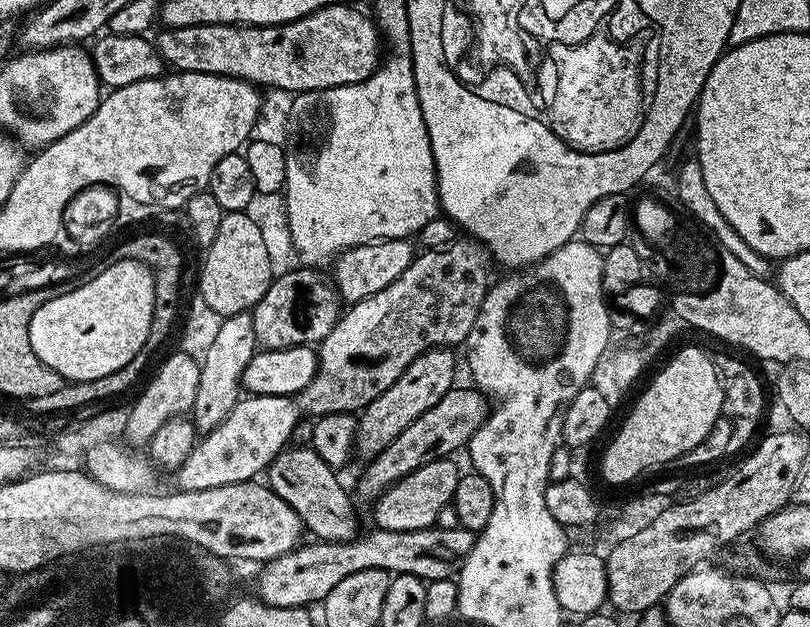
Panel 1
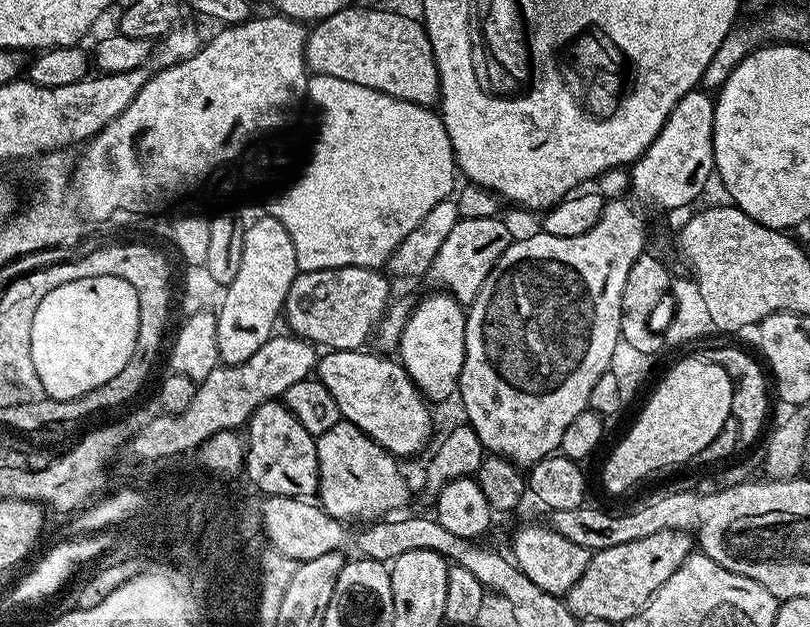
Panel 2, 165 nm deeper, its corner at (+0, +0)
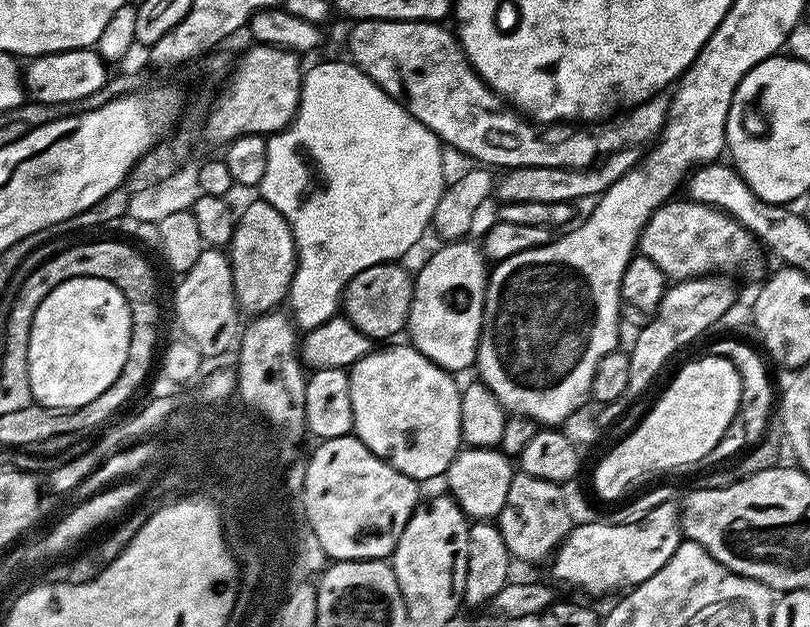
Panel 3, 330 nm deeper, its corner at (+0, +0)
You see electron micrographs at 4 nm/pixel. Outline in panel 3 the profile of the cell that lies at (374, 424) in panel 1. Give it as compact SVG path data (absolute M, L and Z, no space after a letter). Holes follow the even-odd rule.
M471 239L453 240L441 243L426 266L415 273L413 298L409 306L409 316L406 325L407 339L430 362L450 373L461 374L467 368L471 369L476 362L476 351L480 345L480 331L484 325L484 295L488 289L489 265L479 247L471 244Z

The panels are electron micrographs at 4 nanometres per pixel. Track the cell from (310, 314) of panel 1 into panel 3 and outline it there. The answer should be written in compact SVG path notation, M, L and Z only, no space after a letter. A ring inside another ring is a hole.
M395 261L375 264L360 271L344 288L342 312L348 321L358 327L373 342L382 342L405 329L409 306L413 298L413 275Z

